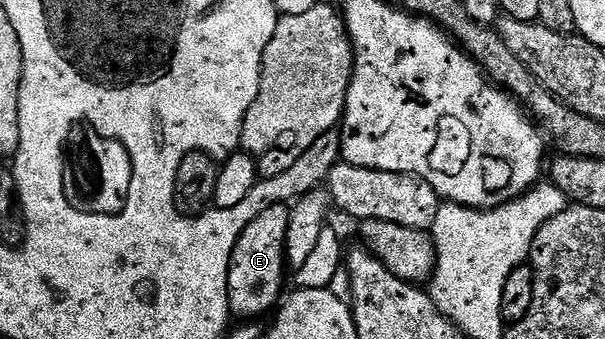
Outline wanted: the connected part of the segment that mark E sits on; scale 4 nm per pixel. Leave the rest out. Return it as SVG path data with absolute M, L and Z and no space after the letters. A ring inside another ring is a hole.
M272 204L269 206L269 208L266 208L266 206L261 207L258 218L254 218L254 222L250 222L250 226L246 226L246 230L242 230L242 234L234 246L234 254L230 258L230 270L228 271L228 306L233 317L244 316L240 318L256 318L252 316L264 316L268 311L271 313L273 309L275 309L277 305L281 303L282 293L285 291L284 272L286 273L286 257L284 255L284 251L286 250L286 232L290 226L290 218L288 217L288 213L289 209L287 207L283 208L283 206L280 204Z

